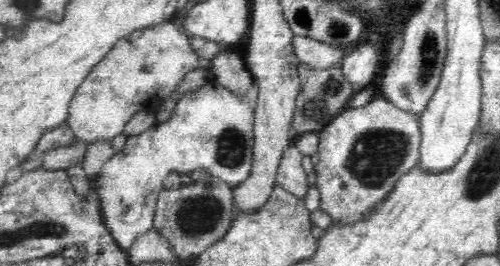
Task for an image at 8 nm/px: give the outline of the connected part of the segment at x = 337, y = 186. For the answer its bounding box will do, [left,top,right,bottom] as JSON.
[317,94,422,226]

